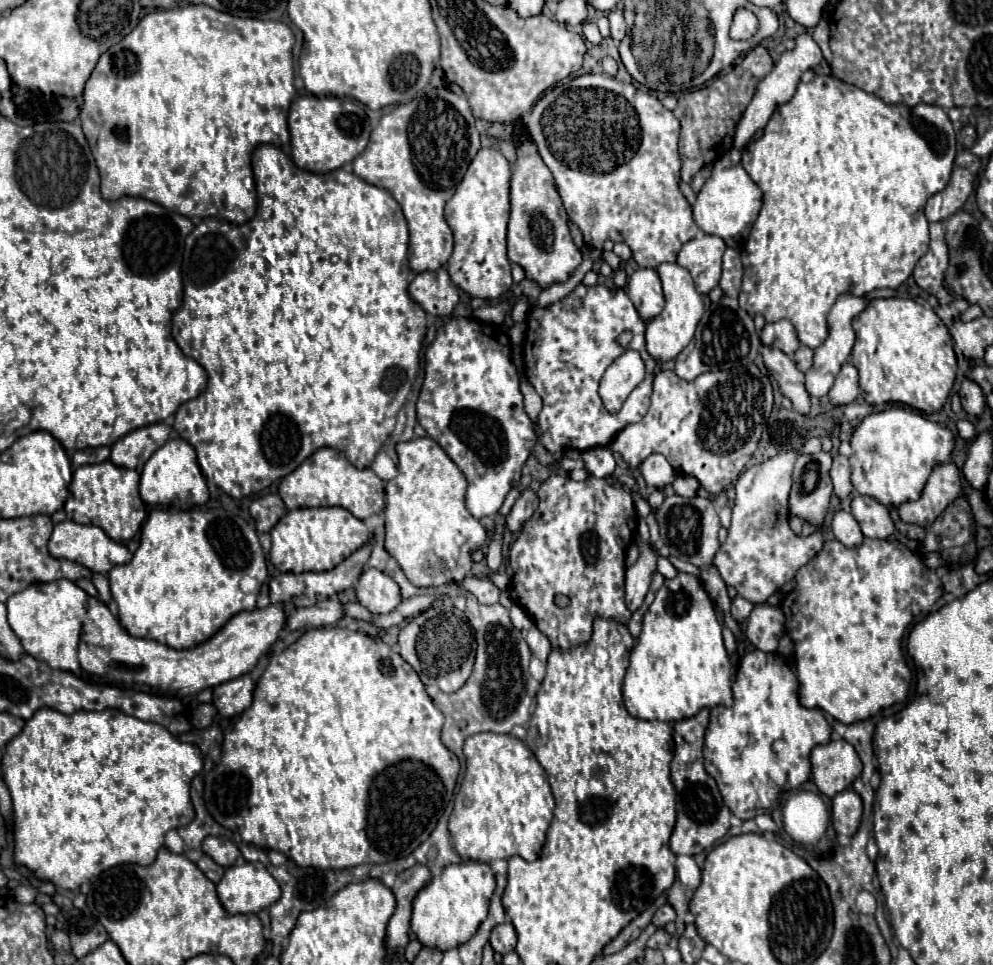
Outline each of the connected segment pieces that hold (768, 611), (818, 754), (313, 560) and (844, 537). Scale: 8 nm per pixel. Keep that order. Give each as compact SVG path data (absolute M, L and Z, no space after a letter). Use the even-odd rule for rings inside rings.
M756 605L746 621L746 637L760 651L772 653L778 649L778 641L784 635L784 613L780 607Z
M844 739L814 747L810 763L814 783L818 785L820 793L828 797L850 789L858 773L862 773L862 763L856 757L856 751Z
M316 507L316 509L288 511L270 531L270 535L272 535L270 563L280 573L330 571L370 539L370 531L366 529L366 525L342 507Z
M838 511L834 515L834 519L832 519L832 533L834 533L834 537L842 545L846 545L850 549L860 547L862 545L862 539L864 539L858 521L850 513L846 513L846 511Z

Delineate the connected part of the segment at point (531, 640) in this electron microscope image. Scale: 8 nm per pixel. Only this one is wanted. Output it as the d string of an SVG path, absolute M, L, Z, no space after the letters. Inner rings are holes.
M532 627L528 633L526 633L526 641L528 641L528 647L532 649L532 653L540 659L540 661L546 661L548 653L550 653L550 641L546 635L542 635L536 627Z

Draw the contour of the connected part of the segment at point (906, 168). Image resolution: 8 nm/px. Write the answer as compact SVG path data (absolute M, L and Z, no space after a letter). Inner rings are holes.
M814 75L810 83L798 83L798 89L792 101L780 105L776 113L772 113L770 121L766 123L762 131L762 137L756 141L750 141L742 155L742 165L746 173L764 193L764 205L762 205L762 211L756 223L752 225L752 231L742 251L744 279L742 279L742 289L740 289L740 307L748 311L752 317L764 315L764 319L770 323L780 321L780 319L792 321L802 345L812 347L812 349L820 347L828 337L826 317L842 293L862 297L864 293L870 293L872 289L896 289L912 275L916 261L928 251L928 243L930 243L928 221L924 217L924 205L934 193L940 193L946 187L952 175L955 156L956 134L952 121L948 119L946 111L936 105L924 105L924 103L914 105L914 107L908 107L902 103L888 105L874 93L866 93L854 85L848 85L836 79L834 75Z

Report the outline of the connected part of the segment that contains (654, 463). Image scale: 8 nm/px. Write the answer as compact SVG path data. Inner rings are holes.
M652 453L642 465L640 465L642 477L648 487L652 489L662 489L666 485L672 485L676 479L676 471L672 465L668 465L666 457L660 453Z

